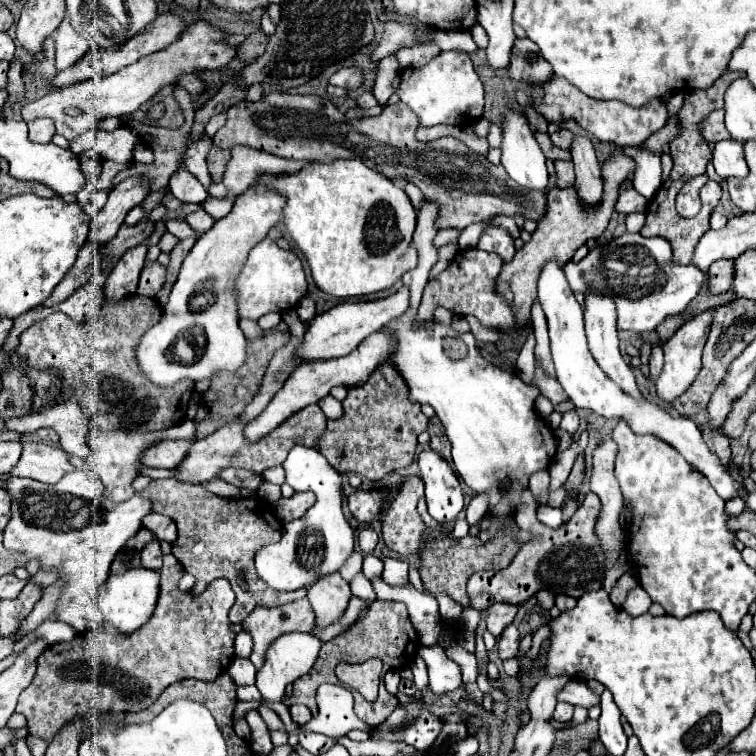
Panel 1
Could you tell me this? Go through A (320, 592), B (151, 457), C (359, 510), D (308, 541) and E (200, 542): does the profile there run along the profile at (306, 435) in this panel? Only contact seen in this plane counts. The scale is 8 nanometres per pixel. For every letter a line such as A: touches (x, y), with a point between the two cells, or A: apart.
A: apart
B: touches (184, 456)
C: apart
D: touches (294, 446)
E: touches (186, 483)

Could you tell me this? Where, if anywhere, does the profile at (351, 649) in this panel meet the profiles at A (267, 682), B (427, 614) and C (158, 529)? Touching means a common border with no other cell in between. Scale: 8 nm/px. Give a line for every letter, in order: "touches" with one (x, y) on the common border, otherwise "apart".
A: touches (313, 663)
B: touches (408, 614)
C: apart

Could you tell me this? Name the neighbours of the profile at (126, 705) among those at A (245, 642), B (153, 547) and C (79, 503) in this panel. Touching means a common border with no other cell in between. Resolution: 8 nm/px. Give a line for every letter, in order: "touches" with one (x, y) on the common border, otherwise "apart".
A: touches (234, 645)
B: touches (163, 562)
C: touches (91, 629)

